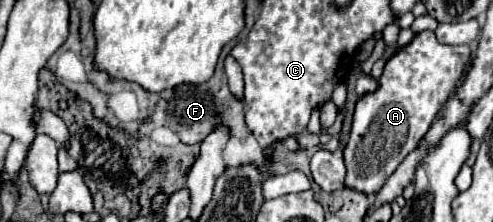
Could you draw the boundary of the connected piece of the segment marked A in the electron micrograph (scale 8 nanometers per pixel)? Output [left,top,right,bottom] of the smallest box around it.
[345,31,471,195]

